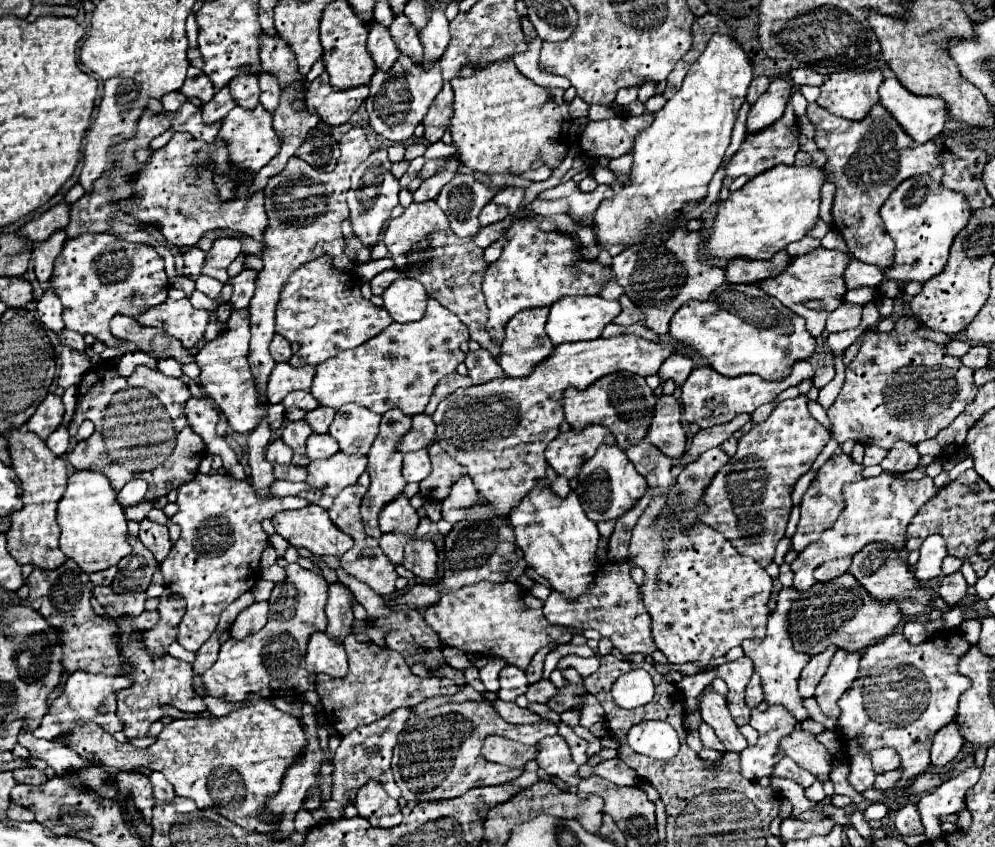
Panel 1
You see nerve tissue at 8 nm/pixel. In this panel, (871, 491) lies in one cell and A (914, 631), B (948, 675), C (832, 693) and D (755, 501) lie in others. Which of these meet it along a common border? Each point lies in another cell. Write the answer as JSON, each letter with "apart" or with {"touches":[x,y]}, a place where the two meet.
{"A":"apart","B":"apart","C":"apart","D":"apart"}

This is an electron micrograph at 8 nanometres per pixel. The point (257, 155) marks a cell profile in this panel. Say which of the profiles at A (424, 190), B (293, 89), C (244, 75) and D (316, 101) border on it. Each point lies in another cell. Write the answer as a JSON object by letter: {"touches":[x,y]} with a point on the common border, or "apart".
{"A":"apart","B":{"touches":[280,144]},"C":{"touches":[247,108]},"D":"apart"}

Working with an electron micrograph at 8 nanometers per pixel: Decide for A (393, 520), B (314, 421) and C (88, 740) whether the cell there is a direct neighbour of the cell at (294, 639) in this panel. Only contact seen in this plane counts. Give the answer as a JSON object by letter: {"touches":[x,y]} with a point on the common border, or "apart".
{"A":"apart","B":"apart","C":{"touches":[256,693]}}

